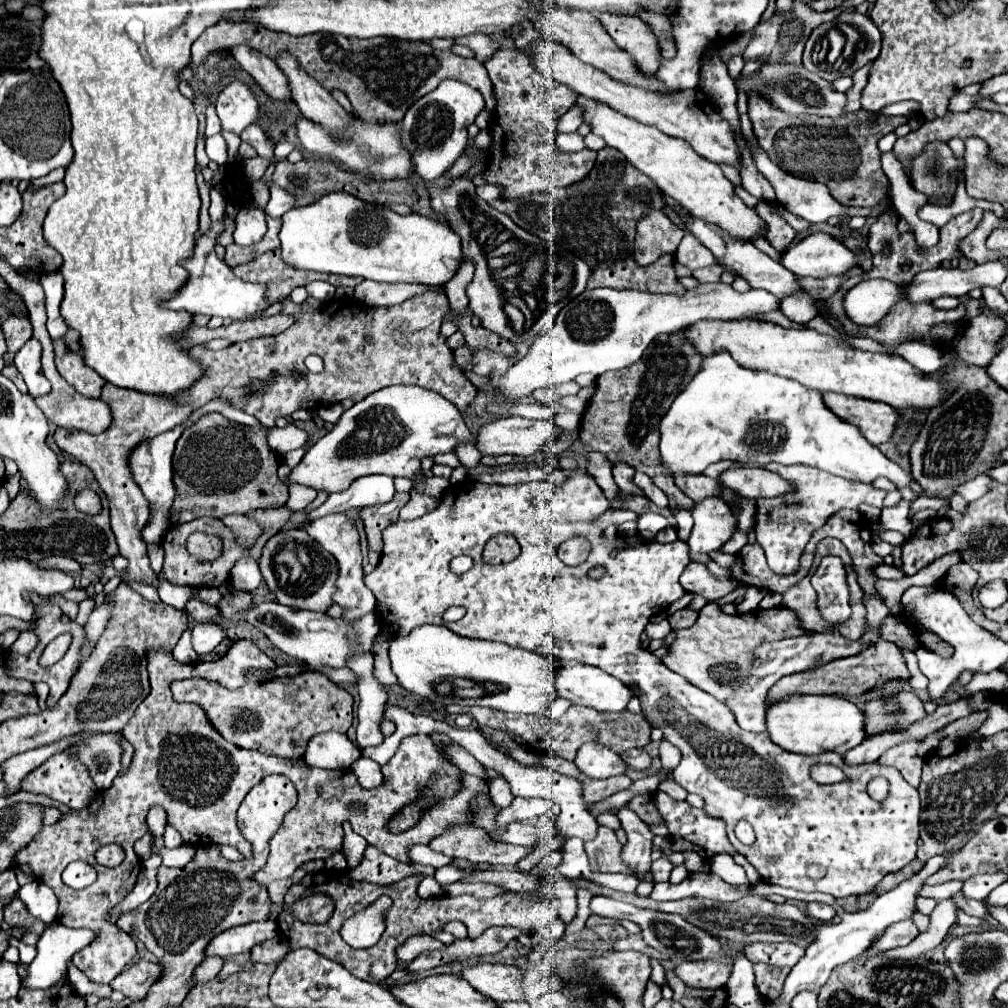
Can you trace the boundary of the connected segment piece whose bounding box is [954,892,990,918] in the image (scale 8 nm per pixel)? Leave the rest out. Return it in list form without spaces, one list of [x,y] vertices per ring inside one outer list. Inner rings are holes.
[[[954,894],[960,910],[964,910],[966,914],[970,916],[978,916],[978,918],[988,918],[990,916],[990,910],[984,906],[984,902],[978,902],[978,900],[962,900],[962,894]]]

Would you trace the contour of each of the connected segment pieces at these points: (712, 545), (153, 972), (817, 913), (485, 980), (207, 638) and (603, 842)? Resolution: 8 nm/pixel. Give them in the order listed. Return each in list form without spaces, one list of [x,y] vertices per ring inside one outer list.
[[[706,498],[692,508],[694,528],[688,538],[690,554],[710,554],[736,532],[736,520],[728,504],[720,498]]]
[[[140,960],[132,968],[124,970],[122,974],[118,974],[110,982],[110,986],[112,986],[112,990],[122,992],[130,1000],[142,1000],[146,996],[146,992],[150,990],[152,982],[158,976],[160,976],[160,964],[152,964],[152,962]]]
[[[808,902],[806,912],[810,918],[820,920],[820,922],[830,922],[836,916],[836,910],[828,904],[822,904],[822,902]]]
[[[478,962],[474,966],[464,964],[460,976],[468,980],[476,992],[496,1002],[522,1000],[522,982],[518,980],[520,970],[516,966],[488,962]]]
[[[204,622],[192,628],[192,646],[198,656],[212,652],[226,638],[226,630],[220,624]]]
[[[598,828],[594,840],[584,842],[592,870],[610,872],[610,874],[630,874],[628,864],[622,860],[622,844],[610,828]]]

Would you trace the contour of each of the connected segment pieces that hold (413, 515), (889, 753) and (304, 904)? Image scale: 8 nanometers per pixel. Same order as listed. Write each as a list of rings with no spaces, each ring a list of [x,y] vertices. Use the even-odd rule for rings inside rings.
[[[412,494],[410,502],[400,510],[400,520],[416,520],[416,518],[432,512],[436,506],[438,506],[438,500],[436,498]]]
[[[908,740],[902,744],[896,744],[896,748],[892,746],[892,750],[886,750],[878,762],[880,764],[892,764],[902,778],[910,784],[910,786],[918,786],[920,784],[920,772],[922,772],[922,764],[924,760],[918,756],[918,746],[922,744],[922,740]]]
[[[312,894],[296,900],[292,906],[282,906],[282,910],[292,910],[292,916],[302,922],[324,924],[334,912],[334,902],[328,894]]]

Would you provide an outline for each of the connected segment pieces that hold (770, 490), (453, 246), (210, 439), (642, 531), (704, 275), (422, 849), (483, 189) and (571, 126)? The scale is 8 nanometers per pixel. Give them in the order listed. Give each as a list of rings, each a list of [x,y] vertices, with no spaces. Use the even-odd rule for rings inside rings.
[[[752,466],[728,468],[720,474],[718,480],[724,488],[730,488],[746,498],[760,498],[760,496],[772,498],[790,490],[788,482],[784,482],[784,478],[780,478],[778,474]]]
[[[332,192],[318,202],[282,216],[282,258],[296,270],[362,276],[374,282],[414,282],[444,286],[460,268],[460,238],[446,222],[418,214],[400,216],[390,208]]]
[[[206,414],[202,416],[196,424],[192,424],[190,428],[186,428],[176,444],[176,452],[174,452],[174,486],[176,486],[176,500],[174,500],[174,506],[172,510],[178,510],[180,512],[180,520],[178,524],[182,522],[188,522],[188,520],[194,520],[194,518],[200,518],[200,516],[212,516],[212,518],[222,518],[226,514],[248,514],[250,510],[256,510],[256,508],[280,508],[286,504],[288,500],[288,486],[284,486],[276,474],[276,468],[278,468],[278,456],[268,448],[266,444],[266,430],[264,428],[250,428],[250,426],[242,426],[242,424],[236,424],[232,420],[228,420],[226,416],[222,414]]]
[[[642,512],[636,518],[636,526],[638,526],[640,536],[654,538],[660,530],[664,530],[668,526],[668,520],[662,514],[656,514],[656,512]]]
[[[712,264],[712,266],[706,266],[706,268],[694,270],[692,274],[698,278],[698,282],[720,282],[722,272],[724,272],[724,270],[722,270],[720,264]]]
[[[410,846],[408,848],[408,856],[410,856],[410,862],[426,864],[426,866],[432,866],[432,868],[442,868],[442,866],[452,862],[450,856],[438,854],[434,850],[430,850],[428,846]]]
[[[486,184],[486,186],[478,186],[478,196],[480,196],[480,198],[484,198],[486,202],[500,198],[500,196],[502,196],[502,192],[504,192],[504,188],[502,188],[500,184]]]
[[[570,108],[560,120],[558,120],[558,132],[576,132],[576,128],[582,124],[580,112],[576,108]]]

